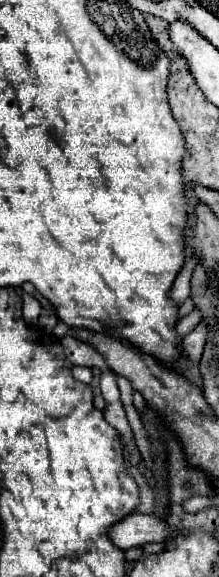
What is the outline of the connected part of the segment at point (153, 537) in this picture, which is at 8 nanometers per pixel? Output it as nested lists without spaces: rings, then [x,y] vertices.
[[[128,514],[108,530],[110,540],[116,548],[128,550],[132,546],[142,546],[148,542],[162,542],[172,538],[174,532],[152,514]]]

